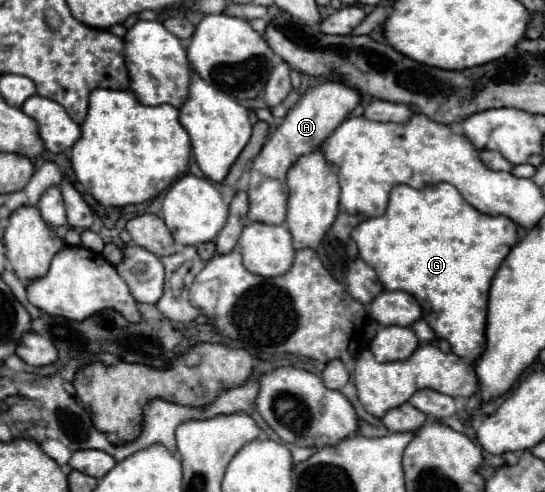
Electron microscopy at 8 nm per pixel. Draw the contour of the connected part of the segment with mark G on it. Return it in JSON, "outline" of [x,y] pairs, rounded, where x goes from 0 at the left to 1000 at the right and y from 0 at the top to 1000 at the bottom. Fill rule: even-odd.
{"outline":[[[793,374],[771,386],[727,378],[716,390],[712,423],[694,443],[675,443],[646,467],[661,524],[683,541],[708,589],[738,589],[756,598],[778,634],[778,650],[804,687],[826,695],[829,715],[873,740],[892,711],[892,622],[899,573],[925,533],[928,516],[950,492],[947,451],[932,439],[899,439],[866,423],[829,374]]]}

